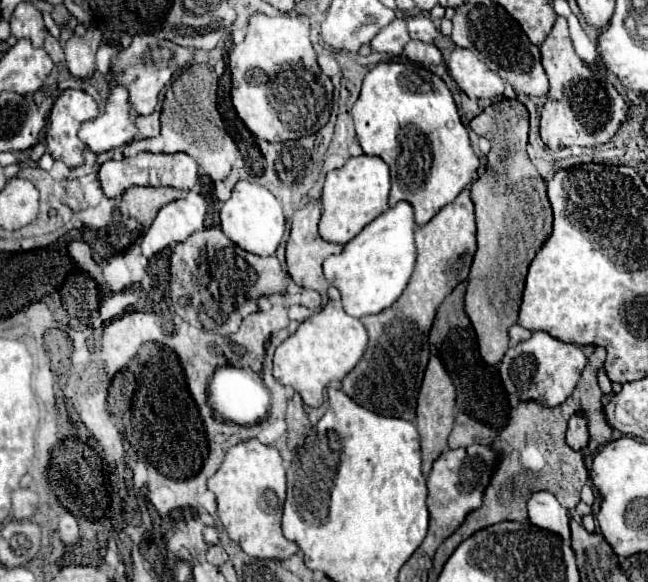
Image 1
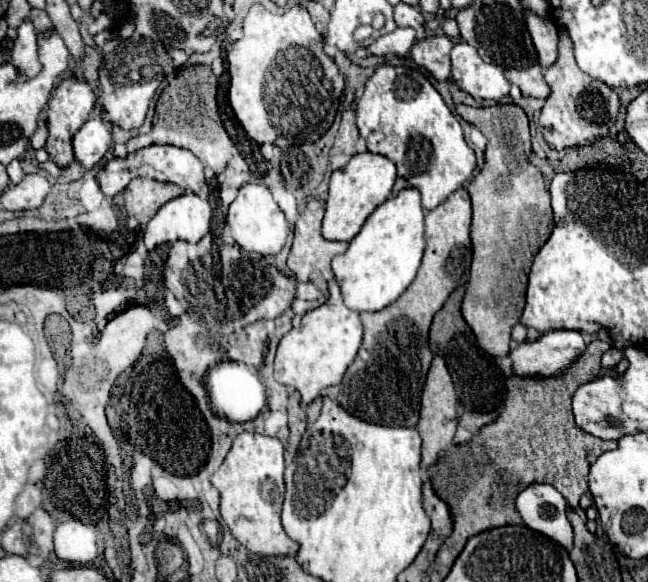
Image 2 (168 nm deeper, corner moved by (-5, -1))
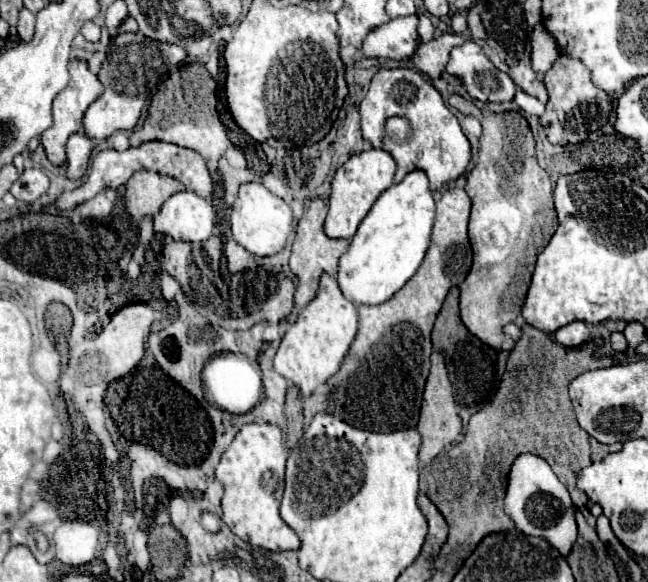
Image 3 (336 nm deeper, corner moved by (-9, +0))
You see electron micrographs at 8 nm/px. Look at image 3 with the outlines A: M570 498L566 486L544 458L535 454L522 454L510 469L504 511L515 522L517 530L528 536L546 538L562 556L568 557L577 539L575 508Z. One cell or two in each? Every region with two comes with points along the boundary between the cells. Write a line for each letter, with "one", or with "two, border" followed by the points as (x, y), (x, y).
A: one

